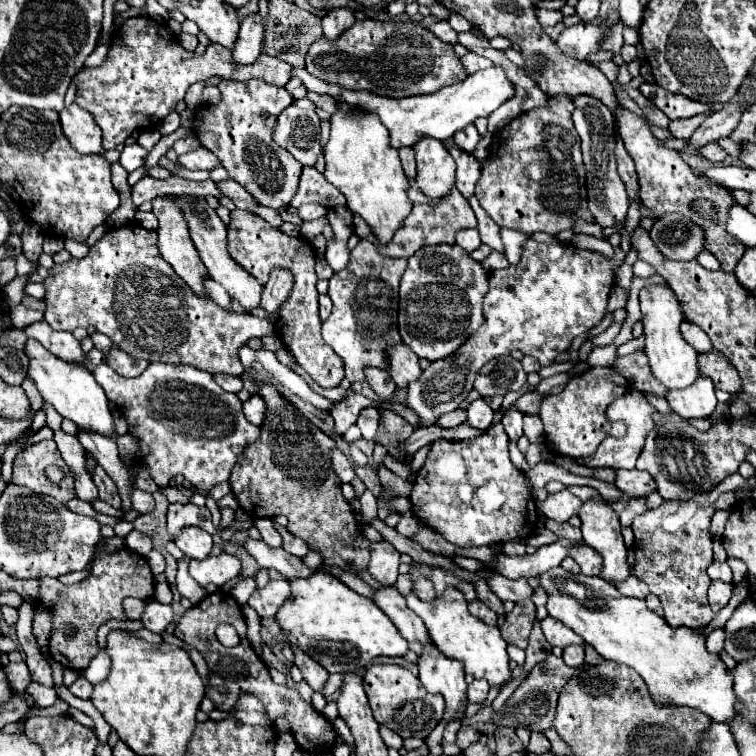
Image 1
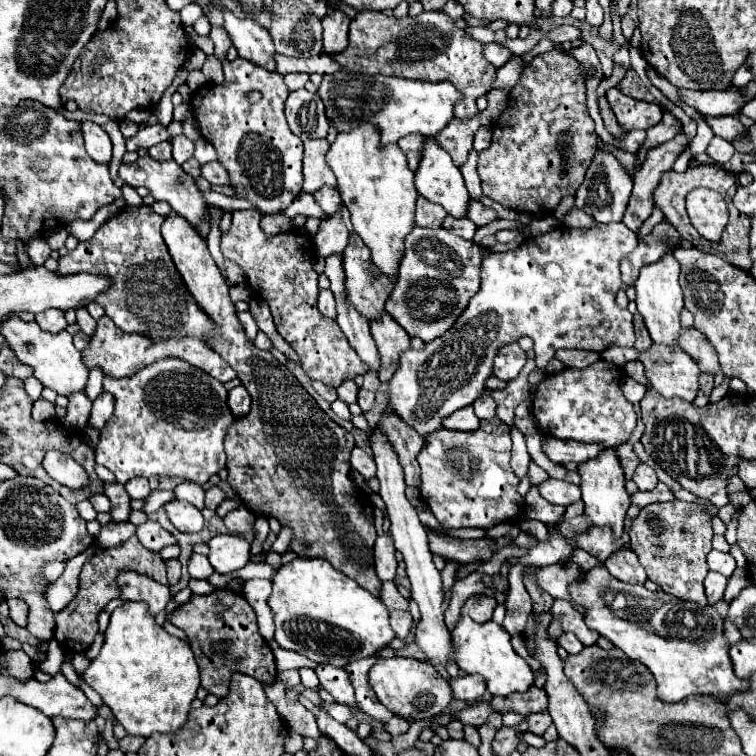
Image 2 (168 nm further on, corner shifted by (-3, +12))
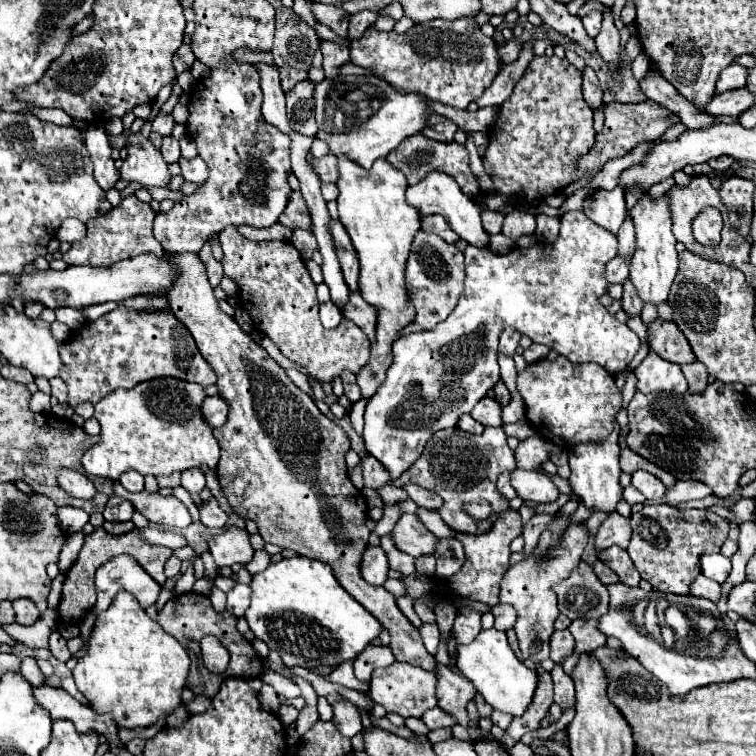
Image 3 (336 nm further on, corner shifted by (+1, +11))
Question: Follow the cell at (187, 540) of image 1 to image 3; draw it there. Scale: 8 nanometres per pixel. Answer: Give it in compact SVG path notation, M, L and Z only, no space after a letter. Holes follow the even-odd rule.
M115 483L115 495L131 501L135 511L141 513L143 517L147 517L151 523L169 525L169 527L177 527L177 529L191 525L191 515L187 511L187 507L173 495L163 497L159 493L147 493L147 491L129 493L119 483Z

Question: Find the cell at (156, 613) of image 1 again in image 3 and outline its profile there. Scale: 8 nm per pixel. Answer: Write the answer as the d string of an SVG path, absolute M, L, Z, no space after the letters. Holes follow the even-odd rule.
M119 555L101 565L95 573L95 587L97 587L97 603L93 605L95 613L105 611L111 605L111 599L117 591L125 589L137 597L141 607L149 607L159 597L159 583L145 573L145 569L131 557Z

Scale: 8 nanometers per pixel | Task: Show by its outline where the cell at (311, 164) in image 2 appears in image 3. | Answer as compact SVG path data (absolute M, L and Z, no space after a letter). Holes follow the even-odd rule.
M309 155L309 161L311 161L311 165L315 167L315 171L319 173L319 177L321 177L323 183L337 183L337 179L339 179L337 157L325 155L323 159L313 159L313 157Z

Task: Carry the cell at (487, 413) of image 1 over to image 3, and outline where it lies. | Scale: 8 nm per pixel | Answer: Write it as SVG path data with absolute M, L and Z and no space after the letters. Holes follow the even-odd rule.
M483 397L471 411L471 417L475 421L479 421L485 427L499 427L501 425L501 405L491 399L491 397Z

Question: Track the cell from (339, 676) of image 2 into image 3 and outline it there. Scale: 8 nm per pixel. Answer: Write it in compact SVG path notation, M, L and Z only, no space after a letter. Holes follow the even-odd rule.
M337 703L333 707L333 725L337 727L337 731L351 739L353 735L357 735L361 729L363 729L363 723L361 723L361 715L357 711L357 707L353 703Z

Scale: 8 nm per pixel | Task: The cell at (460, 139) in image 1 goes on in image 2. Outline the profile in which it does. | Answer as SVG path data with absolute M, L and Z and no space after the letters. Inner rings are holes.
M359 12L351 20L349 28L349 46L339 52L331 54L335 62L345 72L361 72L361 74L383 74L383 76L397 76L421 82L453 82L463 94L465 100L457 104L455 116L459 120L473 118L479 110L475 100L487 94L493 88L495 68L483 60L483 44L473 40L465 34L465 30L457 28L453 20L443 12L433 12L437 20L421 22L421 18L395 18L383 12ZM437 22L437 28L435 28ZM437 54L439 54L439 68L437 68Z

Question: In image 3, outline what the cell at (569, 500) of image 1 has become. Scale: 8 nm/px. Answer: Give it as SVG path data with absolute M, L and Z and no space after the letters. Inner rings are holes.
M515 469L515 473L511 473L511 485L517 491L517 497L525 501L551 503L559 497L559 489L555 487L555 483L539 471Z

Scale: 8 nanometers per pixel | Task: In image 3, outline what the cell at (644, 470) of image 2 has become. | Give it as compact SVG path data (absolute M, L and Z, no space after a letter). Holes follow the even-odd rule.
M637 471L635 475L633 475L633 487L635 489L639 489L647 499L655 499L655 497L663 497L665 495L665 491L667 491L667 487L655 477L655 475L651 475L651 473L647 473L647 471Z

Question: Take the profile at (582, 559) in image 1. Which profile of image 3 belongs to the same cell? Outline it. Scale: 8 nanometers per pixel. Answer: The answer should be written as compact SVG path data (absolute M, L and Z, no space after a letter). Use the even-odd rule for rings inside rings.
M613 511L599 527L597 537L595 537L595 549L607 549L611 545L619 545L627 549L631 539L631 523L629 517L621 517L617 511Z

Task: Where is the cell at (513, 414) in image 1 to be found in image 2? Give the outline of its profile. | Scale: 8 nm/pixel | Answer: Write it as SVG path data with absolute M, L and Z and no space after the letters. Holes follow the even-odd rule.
M513 424L511 428L511 440L513 440L513 458L511 458L511 468L515 468L515 474L519 478L523 478L527 474L527 466L529 466L529 452L525 446L525 436L523 432L519 432L519 428Z

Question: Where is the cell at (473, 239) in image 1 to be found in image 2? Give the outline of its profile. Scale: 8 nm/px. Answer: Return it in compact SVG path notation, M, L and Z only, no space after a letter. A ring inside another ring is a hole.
M447 216L443 220L443 228L447 228L449 232L459 234L465 240L473 240L473 236L477 232L477 226L471 220L467 220L467 218L453 218L453 216Z

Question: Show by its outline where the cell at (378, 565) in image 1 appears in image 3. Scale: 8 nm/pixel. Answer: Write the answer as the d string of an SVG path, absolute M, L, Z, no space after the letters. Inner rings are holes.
M367 547L361 557L359 571L367 583L383 585L387 581L387 571L389 571L385 551L381 547Z

